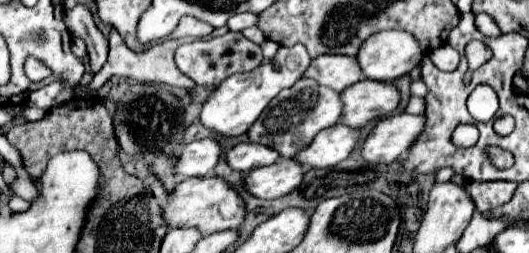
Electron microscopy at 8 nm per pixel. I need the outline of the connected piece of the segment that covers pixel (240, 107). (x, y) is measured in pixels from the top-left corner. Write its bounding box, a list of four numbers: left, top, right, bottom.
[199,45,311,137]

